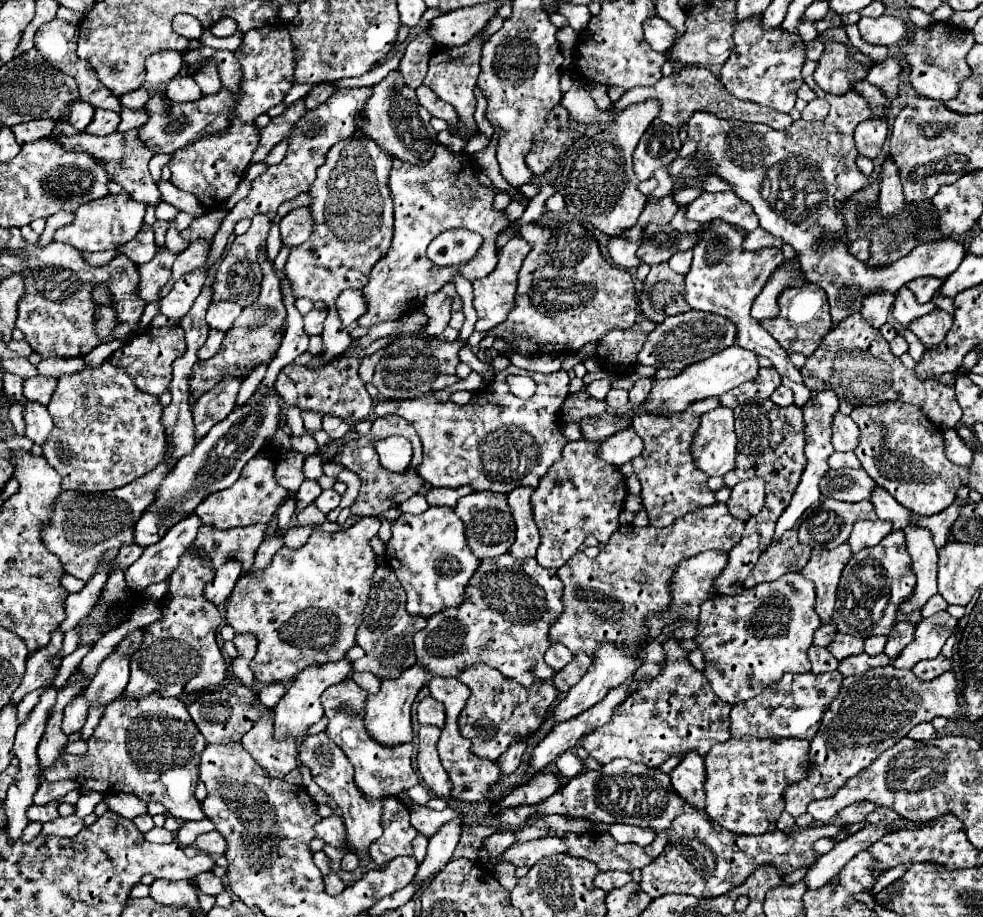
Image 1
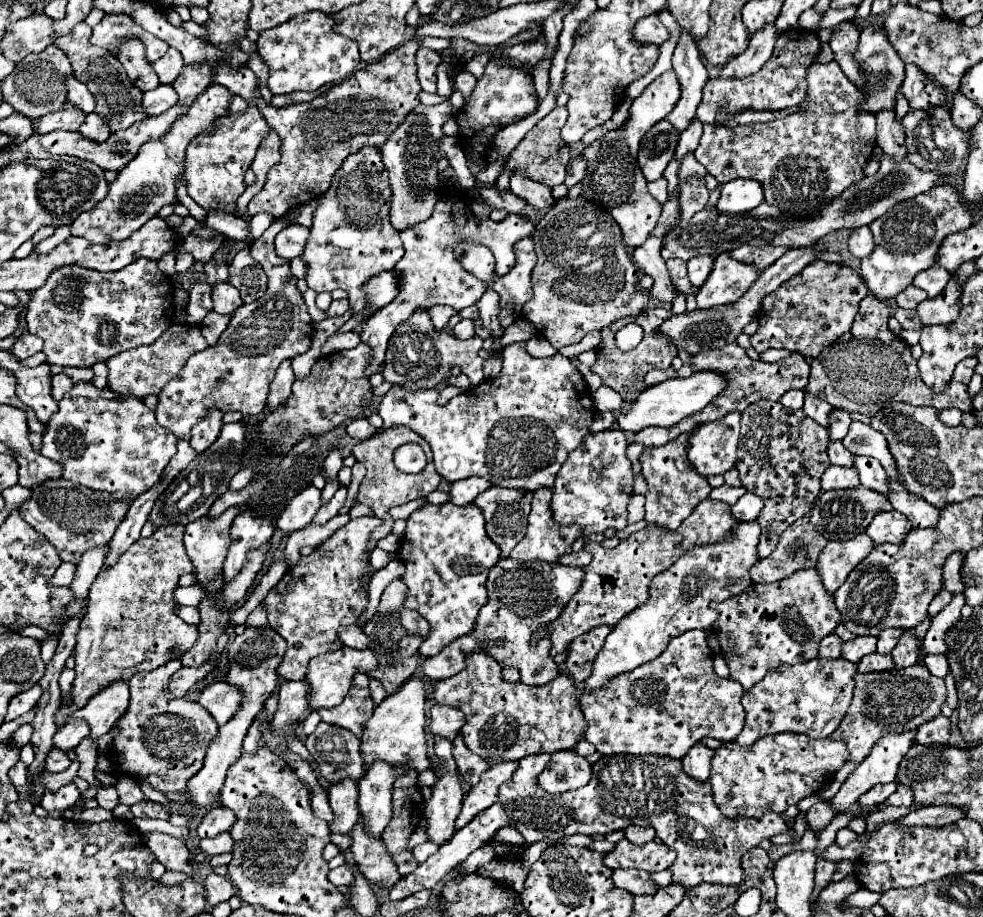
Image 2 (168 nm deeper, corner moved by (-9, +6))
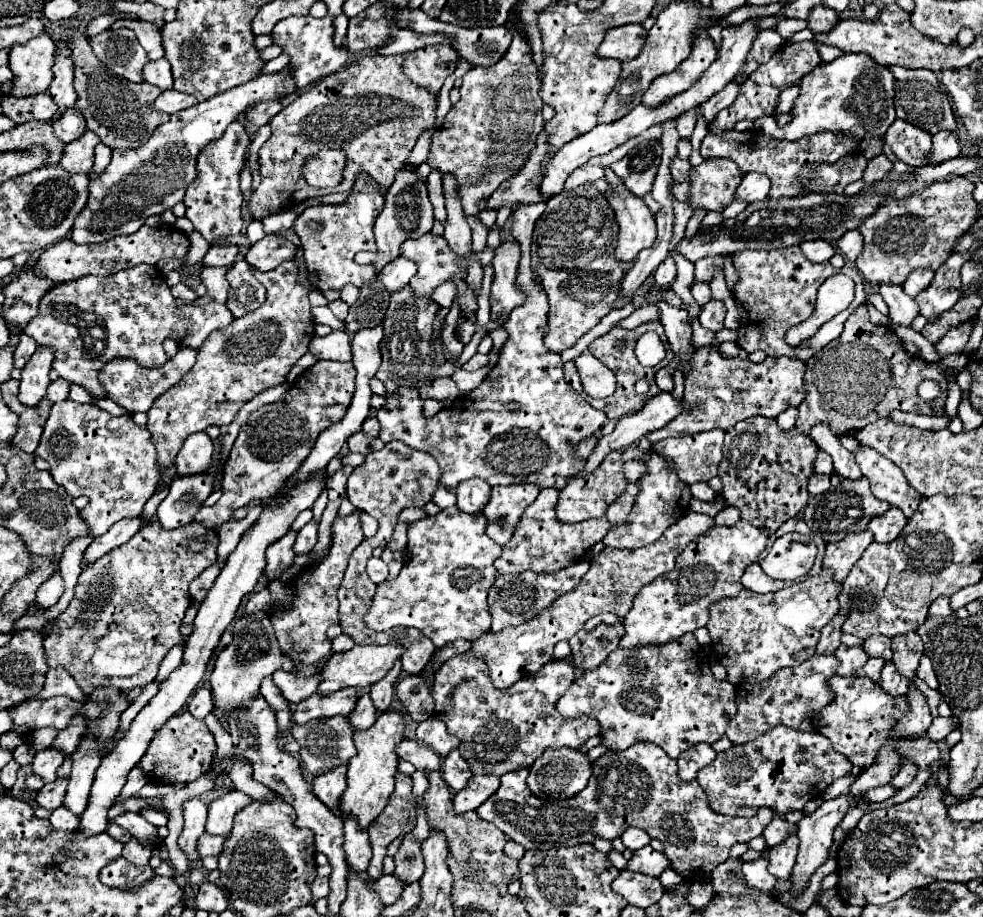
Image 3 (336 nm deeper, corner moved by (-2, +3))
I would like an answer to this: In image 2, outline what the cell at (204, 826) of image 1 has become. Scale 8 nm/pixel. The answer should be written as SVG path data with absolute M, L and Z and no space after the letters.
M215 806L199 822L197 834L199 834L199 838L213 838L213 836L217 836L221 832L229 832L229 828L233 826L235 820L237 820L237 816L229 808Z

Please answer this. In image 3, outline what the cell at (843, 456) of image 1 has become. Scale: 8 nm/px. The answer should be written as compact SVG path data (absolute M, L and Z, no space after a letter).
M820 451L816 461L814 461L814 473L832 473L834 465L832 465L832 457L828 457L828 453Z

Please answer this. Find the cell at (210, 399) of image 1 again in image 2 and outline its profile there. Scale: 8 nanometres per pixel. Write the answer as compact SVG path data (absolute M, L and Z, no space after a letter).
M211 410L211 414L207 418L203 418L203 422L195 424L195 430L191 430L193 436L191 436L189 444L197 454L207 450L211 446L211 442L217 440L221 426L223 426L221 418L223 418L223 414L219 414L217 410Z

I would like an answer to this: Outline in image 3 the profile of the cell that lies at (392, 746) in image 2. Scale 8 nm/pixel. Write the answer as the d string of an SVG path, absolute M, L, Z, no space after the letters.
M400 711L380 713L376 723L366 731L354 731L354 745L358 755L348 763L348 789L342 795L340 809L344 815L352 813L362 827L368 827L380 811L386 807L390 793L394 791L394 775L398 771L398 753L396 747L404 741L404 715Z

